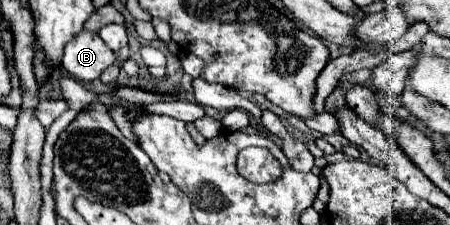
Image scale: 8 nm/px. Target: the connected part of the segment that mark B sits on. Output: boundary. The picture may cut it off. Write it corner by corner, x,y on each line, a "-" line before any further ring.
81,31
67,47
63,55
63,67
77,81
95,81
101,73
117,61
115,53
99,39
97,33

